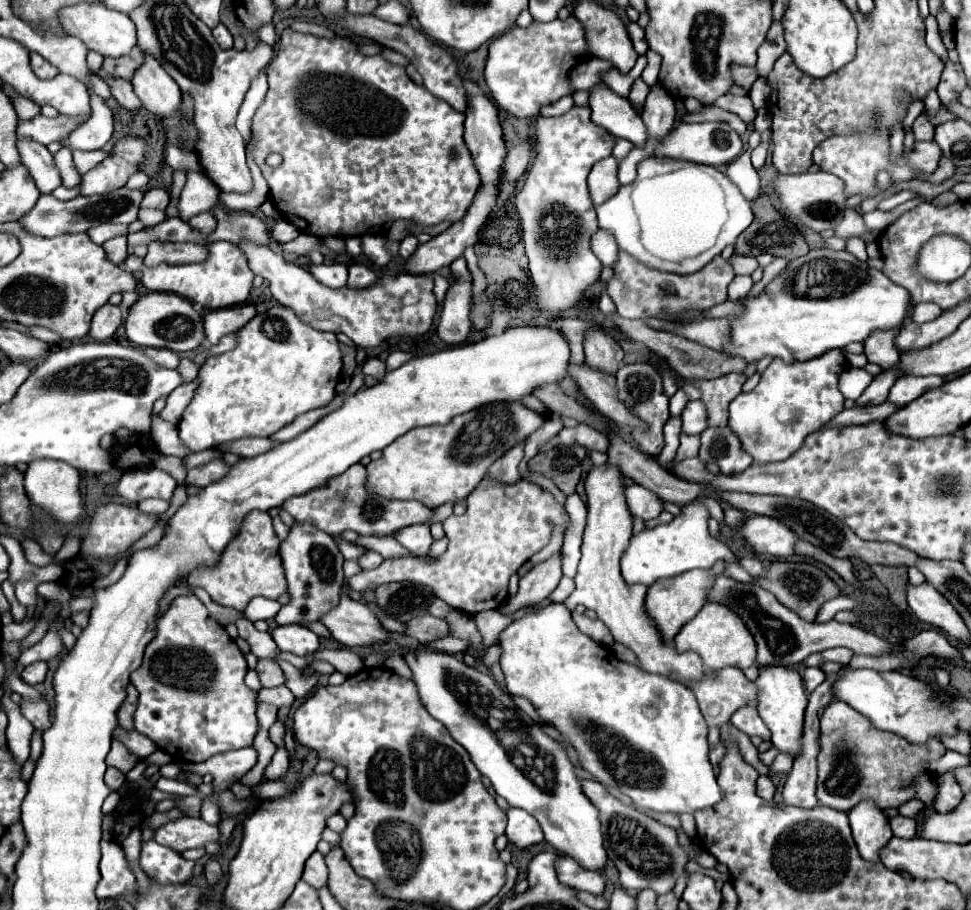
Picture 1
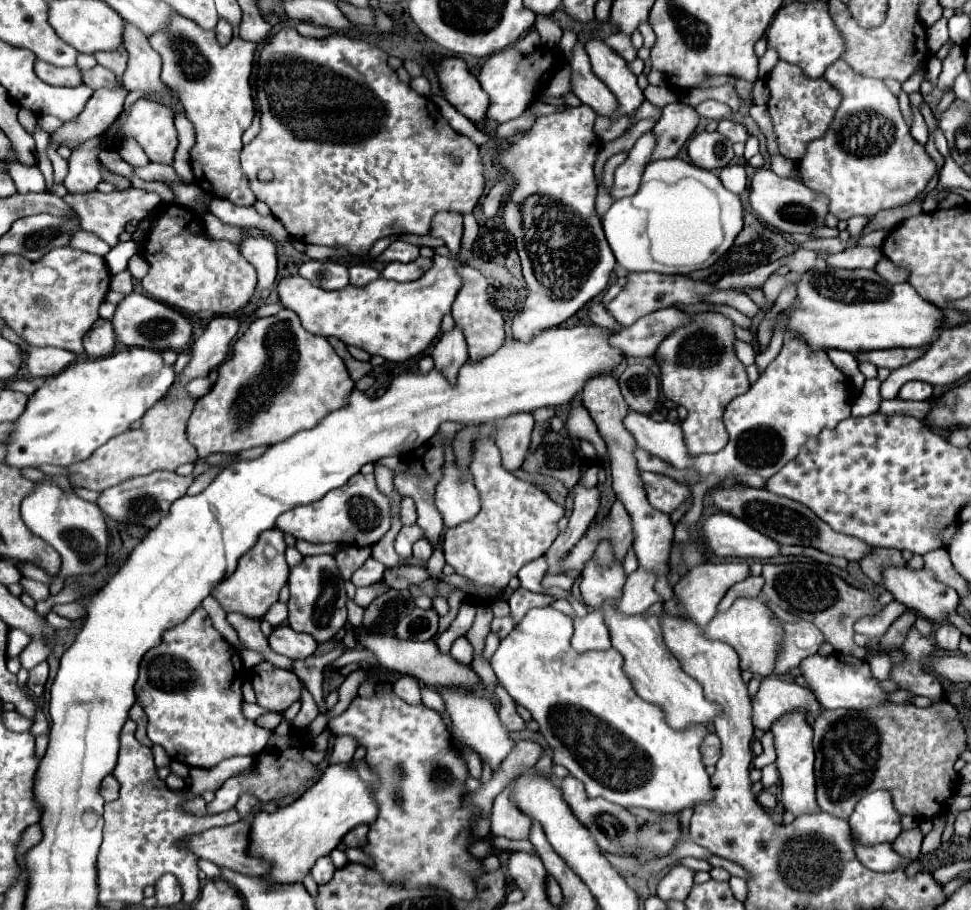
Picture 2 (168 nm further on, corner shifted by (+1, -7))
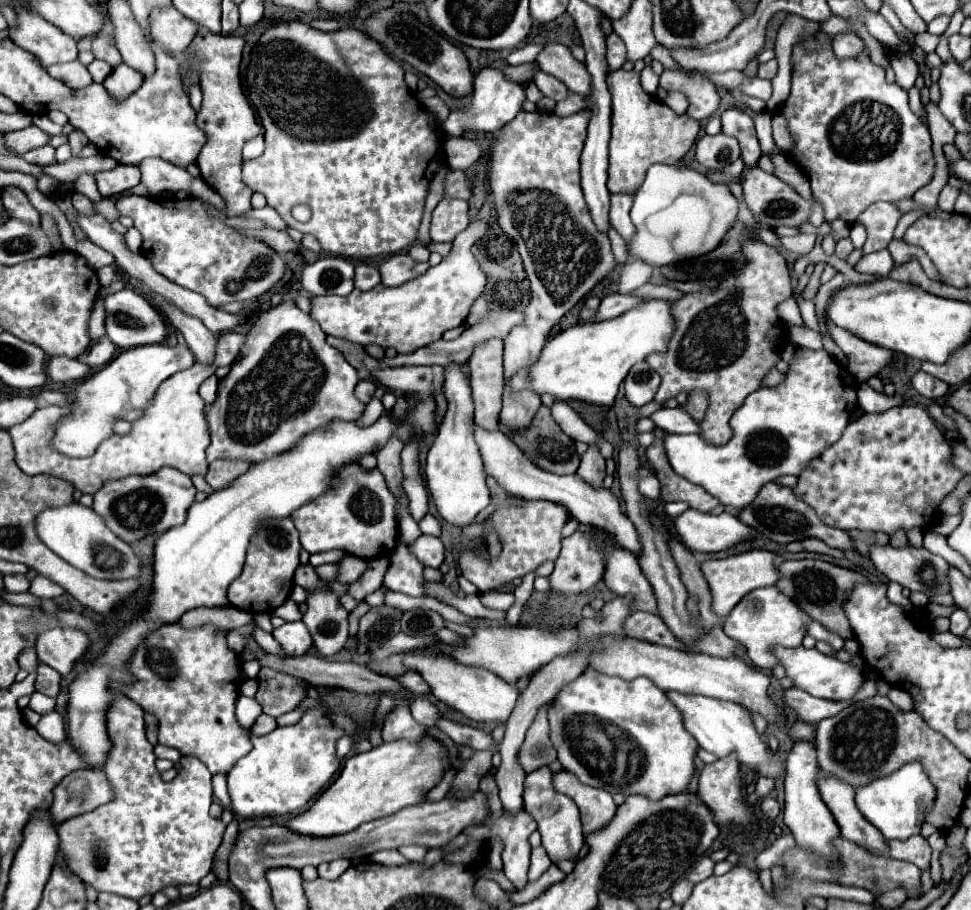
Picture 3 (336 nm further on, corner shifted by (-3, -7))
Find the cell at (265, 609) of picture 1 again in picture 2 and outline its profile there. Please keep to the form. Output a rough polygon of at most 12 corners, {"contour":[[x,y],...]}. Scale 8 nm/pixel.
{"contour":[[275,603],[265,615],[273,627],[285,623],[287,603]]}

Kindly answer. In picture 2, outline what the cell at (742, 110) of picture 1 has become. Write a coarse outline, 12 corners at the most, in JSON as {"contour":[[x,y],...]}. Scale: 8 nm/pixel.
{"contour":[[715,99],[697,105],[705,119],[731,117],[731,109]]}

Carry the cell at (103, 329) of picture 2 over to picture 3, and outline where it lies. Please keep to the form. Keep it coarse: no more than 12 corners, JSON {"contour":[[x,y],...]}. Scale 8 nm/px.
{"contour":[[107,335],[79,355],[81,363],[97,369],[113,359],[113,341]]}

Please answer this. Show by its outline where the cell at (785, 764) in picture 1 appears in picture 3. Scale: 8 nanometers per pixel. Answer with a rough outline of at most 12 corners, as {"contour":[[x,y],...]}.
{"contour":[[759,777],[755,791],[765,799],[773,789],[775,781],[771,777]]}

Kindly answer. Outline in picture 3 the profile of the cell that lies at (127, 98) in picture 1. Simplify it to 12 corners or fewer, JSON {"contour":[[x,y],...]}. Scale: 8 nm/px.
{"contour":[[95,59],[87,69],[95,83],[103,83],[113,71],[105,61]]}

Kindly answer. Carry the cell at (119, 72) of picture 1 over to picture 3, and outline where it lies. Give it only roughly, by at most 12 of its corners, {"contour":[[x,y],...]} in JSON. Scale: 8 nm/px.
{"contour":[[103,31],[93,39],[93,55],[117,67],[123,63],[115,37]]}

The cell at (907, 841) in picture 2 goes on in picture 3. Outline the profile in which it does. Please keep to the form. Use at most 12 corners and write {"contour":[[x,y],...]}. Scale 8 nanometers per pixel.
{"contour":[[925,837],[889,841],[893,859],[929,867],[931,847]]}

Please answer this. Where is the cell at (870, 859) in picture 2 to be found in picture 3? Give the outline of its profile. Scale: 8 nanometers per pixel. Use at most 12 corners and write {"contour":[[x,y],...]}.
{"contour":[[817,779],[841,835],[871,855],[885,855],[883,835],[855,807],[839,779]]}

